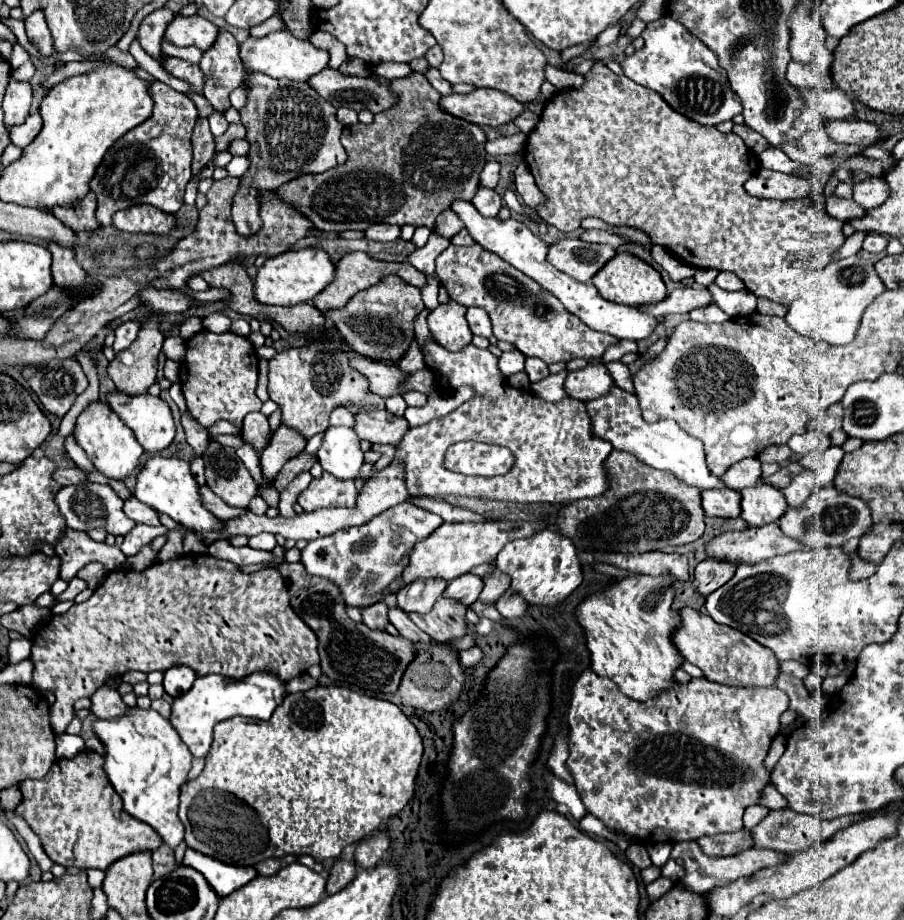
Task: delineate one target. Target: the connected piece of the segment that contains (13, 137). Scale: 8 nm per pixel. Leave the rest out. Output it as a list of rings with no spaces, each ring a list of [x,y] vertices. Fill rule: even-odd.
[[[38,113],[28,115],[22,125],[16,125],[10,129],[10,141],[18,147],[26,147],[36,139],[40,129],[42,129],[42,117]]]

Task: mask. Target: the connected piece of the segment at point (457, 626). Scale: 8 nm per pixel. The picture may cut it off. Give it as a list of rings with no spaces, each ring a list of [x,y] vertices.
[[[440,597],[428,613],[424,615],[412,613],[410,619],[436,643],[446,643],[466,635],[464,615],[466,615],[466,607],[462,603]]]

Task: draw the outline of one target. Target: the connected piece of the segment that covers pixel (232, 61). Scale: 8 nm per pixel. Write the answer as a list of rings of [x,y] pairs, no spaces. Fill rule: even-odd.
[[[220,31],[216,43],[204,51],[200,69],[204,71],[204,97],[224,113],[230,107],[228,95],[242,85],[244,65],[238,57],[238,43],[228,31]]]

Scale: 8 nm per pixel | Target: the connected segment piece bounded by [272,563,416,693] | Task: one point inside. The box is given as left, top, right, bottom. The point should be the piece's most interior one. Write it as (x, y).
(360, 658)

